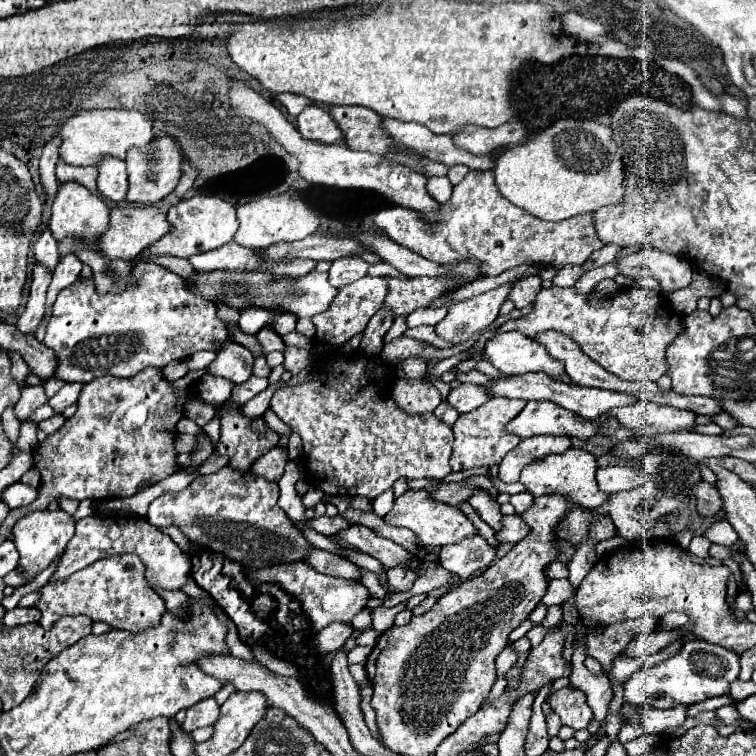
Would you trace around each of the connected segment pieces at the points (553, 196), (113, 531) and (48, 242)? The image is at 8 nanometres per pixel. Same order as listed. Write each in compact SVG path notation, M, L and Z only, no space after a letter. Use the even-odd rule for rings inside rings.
M564 118L524 144L506 148L494 168L498 190L516 206L542 220L564 220L600 206L620 204L622 164L620 150L612 144L612 130L592 120Z
M90 514L82 520L78 520L76 534L68 542L52 578L64 580L70 574L90 566L96 560L102 560L112 554L124 554L124 552L132 552L132 554L140 556L140 560L146 566L146 580L148 580L150 588L154 588L154 590L182 590L182 586L188 580L192 580L190 556L184 554L178 548L178 544L168 534L164 534L158 526L148 524L148 520L142 516L128 516L128 514L108 514L108 516Z
M46 228L46 230L42 230L42 232L38 234L36 242L32 244L32 250L34 250L34 256L36 256L38 260L44 260L44 264L48 264L48 266L54 270L54 266L56 266L58 260L60 260L60 254L58 254L58 248L56 248L56 246L58 246L58 244L56 244L56 240L52 238L52 230Z

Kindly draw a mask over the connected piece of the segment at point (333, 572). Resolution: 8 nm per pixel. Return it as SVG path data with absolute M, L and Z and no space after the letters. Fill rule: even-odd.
M308 548L306 552L306 558L308 558L308 564L316 570L316 572L322 572L322 574L328 574L328 576L344 576L346 580L360 580L360 572L358 572L358 566L352 564L348 558L342 558L338 554L332 554L332 552L326 552L322 548Z

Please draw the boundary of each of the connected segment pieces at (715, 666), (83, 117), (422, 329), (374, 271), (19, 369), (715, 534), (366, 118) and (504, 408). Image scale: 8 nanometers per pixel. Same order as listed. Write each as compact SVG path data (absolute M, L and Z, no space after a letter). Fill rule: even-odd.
M686 640L678 654L636 670L624 684L624 700L628 704L650 704L654 708L674 708L678 704L696 704L706 698L722 696L728 692L728 684L738 678L740 664L734 652L728 652L716 644L704 640Z
M80 110L78 114L62 120L58 126L56 138L60 138L60 158L70 166L94 166L100 156L114 156L124 158L126 150L130 146L144 146L148 140L152 140L152 122L136 112L136 110Z
M419 326L418 328L407 329L404 334L404 337L409 337L417 340L424 340L438 348L450 348L452 344L446 342L443 338L440 338L435 333L433 326Z
M380 262L375 264L370 264L368 268L368 275L371 277L382 277L382 276L394 276L400 278L401 280L407 277L400 273L396 268L391 266L386 262Z
M10 352L10 356L12 356L12 372L10 374L18 382L20 388L26 388L26 378L32 374L32 370L30 370L30 366L24 362L24 358L20 354Z
M726 520L712 522L712 526L706 530L704 536L714 544L724 544L724 546L730 546L730 544L738 542L738 536L736 536L734 528Z
M332 106L330 116L344 132L346 146L352 150L366 150L372 154L396 152L394 144L388 144L386 136L380 136L376 122L380 116L364 106Z
M490 398L486 404L480 408L460 414L458 420L454 422L454 452L450 456L450 466L452 470L468 470L474 466L490 466L498 464L518 442L518 436L510 436L506 432L508 420L512 420L520 410L526 406L526 400L510 400L510 398Z

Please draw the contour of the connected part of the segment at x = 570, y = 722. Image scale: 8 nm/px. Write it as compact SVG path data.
M566 686L566 688L554 690L548 698L548 704L560 716L562 724L574 730L586 728L588 722L592 720L592 710L586 702L586 694L580 688Z

